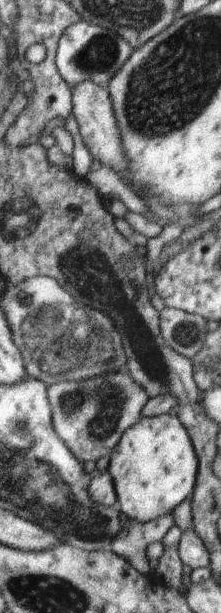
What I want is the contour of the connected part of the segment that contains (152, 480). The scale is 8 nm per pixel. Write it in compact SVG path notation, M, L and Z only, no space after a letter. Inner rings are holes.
M177 413L142 416L122 436L110 456L107 471L114 479L118 508L124 518L147 523L172 511L193 495L200 458L188 429Z

